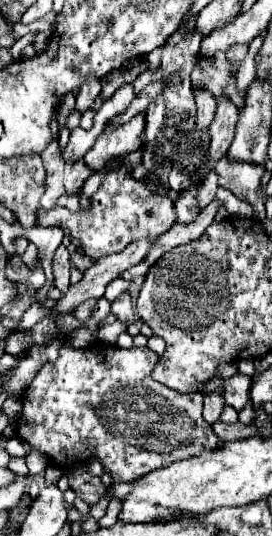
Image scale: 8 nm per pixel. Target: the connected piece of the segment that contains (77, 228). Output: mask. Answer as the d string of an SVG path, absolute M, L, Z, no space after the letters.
M110 161L106 165L106 179L100 183L98 191L90 197L90 209L70 213L66 225L72 239L78 239L84 247L84 253L92 259L100 259L112 253L122 251L130 243L138 239L156 239L158 235L166 233L174 221L174 203L170 197L154 195L144 181L136 181L132 177L132 167L120 165L118 161Z

